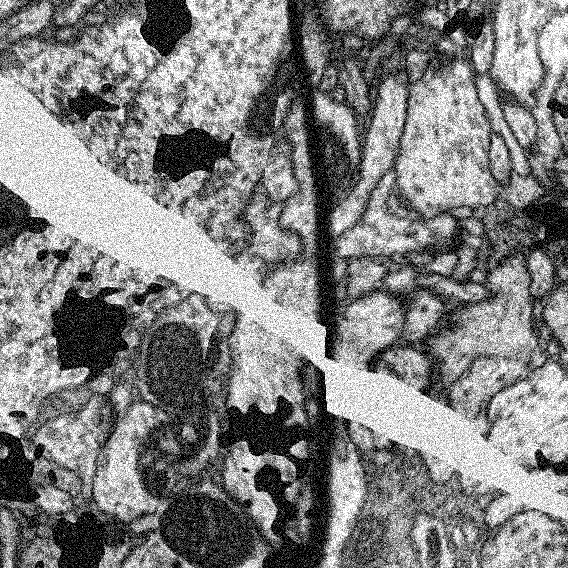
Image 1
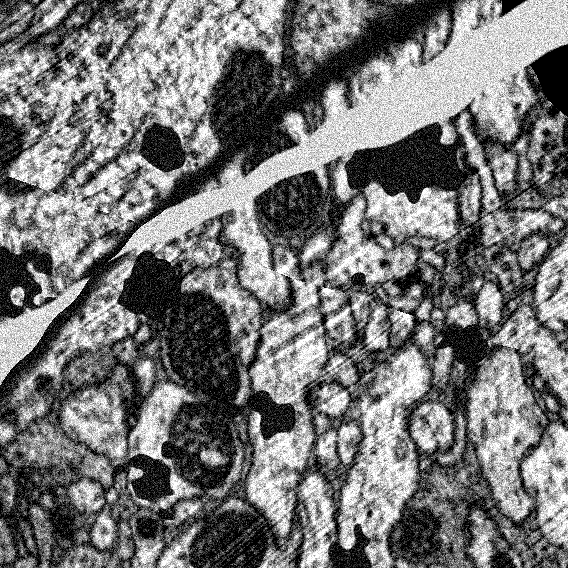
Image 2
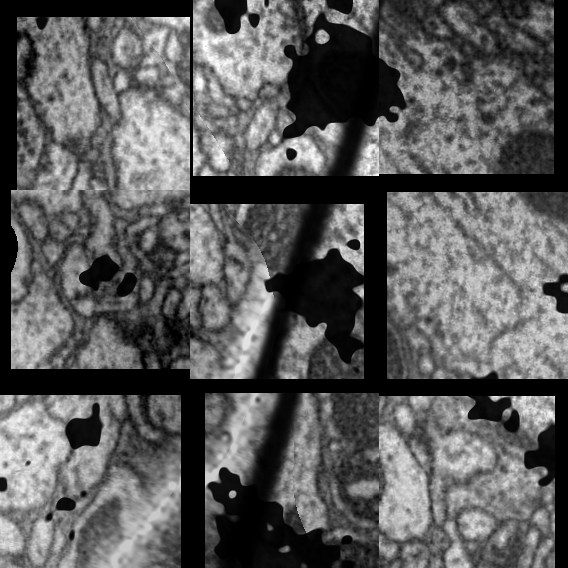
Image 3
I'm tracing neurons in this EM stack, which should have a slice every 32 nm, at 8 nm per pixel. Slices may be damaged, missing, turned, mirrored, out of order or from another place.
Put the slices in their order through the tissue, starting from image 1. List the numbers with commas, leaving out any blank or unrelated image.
1, 2, 3

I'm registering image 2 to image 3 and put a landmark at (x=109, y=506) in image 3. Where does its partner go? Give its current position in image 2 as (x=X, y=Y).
(x=492, y=538)

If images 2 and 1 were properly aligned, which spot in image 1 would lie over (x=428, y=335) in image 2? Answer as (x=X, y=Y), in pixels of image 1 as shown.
(x=405, y=287)

